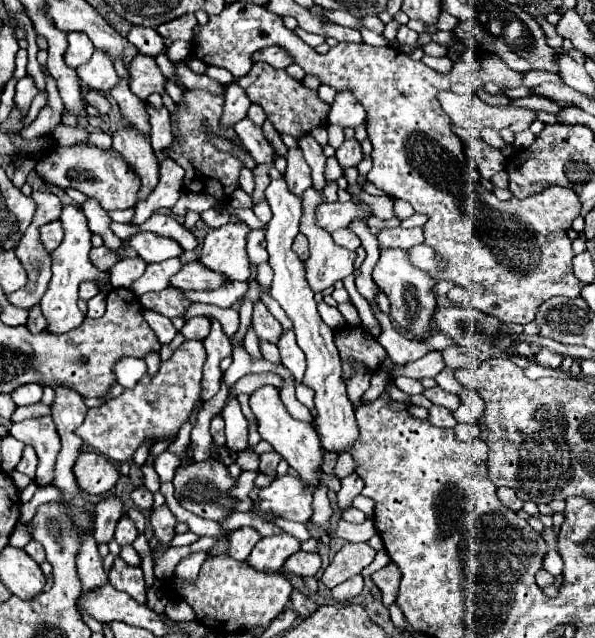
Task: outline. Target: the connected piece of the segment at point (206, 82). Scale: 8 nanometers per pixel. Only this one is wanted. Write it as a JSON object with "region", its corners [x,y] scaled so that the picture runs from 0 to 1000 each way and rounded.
{"region":[[[304,96],[294,99],[294,111],[297,111],[297,127],[308,139],[348,139],[348,143],[365,143],[371,146],[371,133],[365,133],[358,124],[351,124],[348,118],[331,118],[324,114],[314,102],[308,102]]]}

